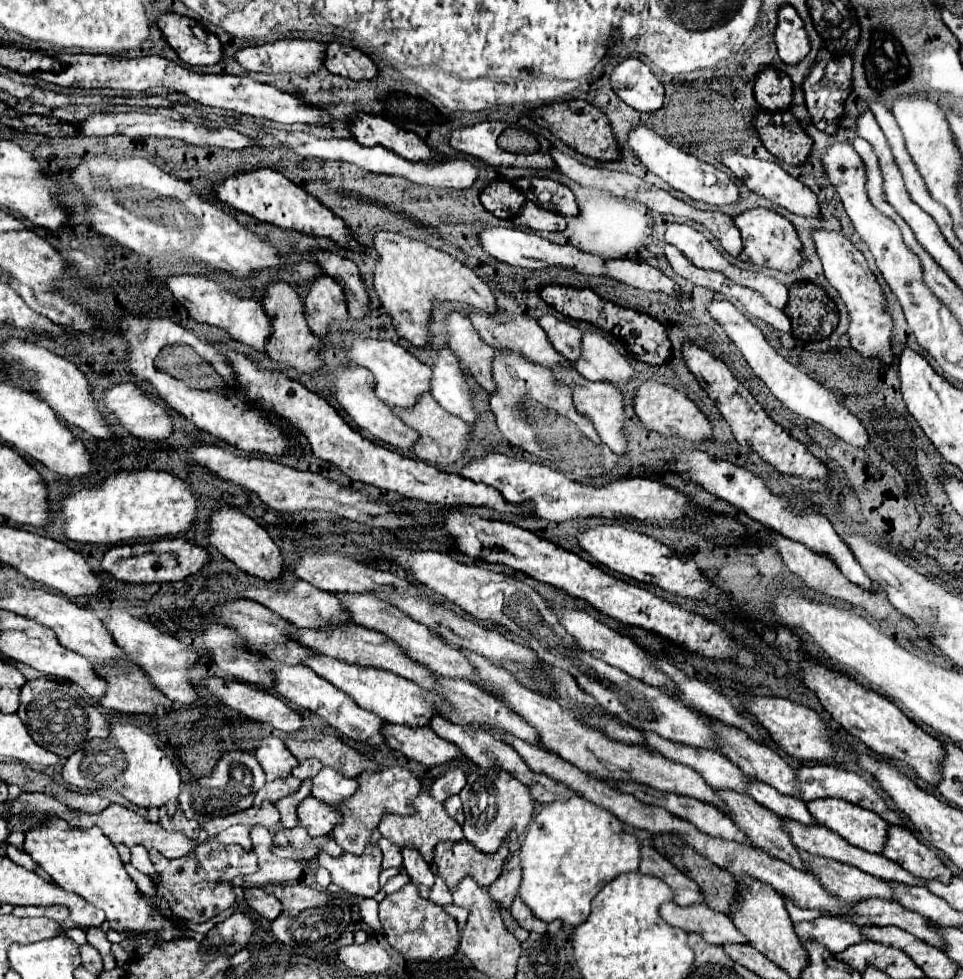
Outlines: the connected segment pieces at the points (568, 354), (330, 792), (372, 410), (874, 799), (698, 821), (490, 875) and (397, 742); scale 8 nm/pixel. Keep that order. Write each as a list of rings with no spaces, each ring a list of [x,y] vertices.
[[[543,316],[539,318],[539,326],[547,332],[551,344],[555,346],[555,350],[559,354],[563,354],[567,360],[575,362],[575,358],[579,358],[579,342],[581,342],[581,330],[571,326],[565,320],[557,320],[555,316]]]
[[[323,768],[315,778],[313,778],[313,796],[331,808],[339,810],[339,804],[357,790],[357,780],[355,778],[345,778],[341,776],[335,768]]]
[[[359,366],[355,370],[339,368],[339,372],[333,380],[333,384],[337,388],[335,396],[337,396],[339,406],[353,418],[353,422],[361,430],[367,430],[377,440],[391,444],[391,446],[403,450],[405,454],[413,454],[413,444],[419,440],[419,434],[413,428],[409,428],[399,416],[395,416],[393,410],[375,396],[375,386],[371,386],[371,382],[375,382],[375,378],[371,378],[371,372],[367,368],[359,368]]]
[[[813,764],[813,766],[801,766],[799,768],[799,790],[803,790],[803,800],[809,802],[809,800],[817,800],[817,798],[843,798],[851,804],[857,804],[861,808],[867,808],[867,810],[873,810],[877,812],[879,816],[883,816],[885,822],[889,824],[903,824],[901,816],[893,810],[887,808],[885,800],[877,796],[875,788],[863,780],[861,776],[857,776],[855,772],[847,772],[847,770],[841,770],[841,768],[835,768],[831,764]]]
[[[607,782],[607,784],[633,794],[637,800],[645,804],[661,806],[669,810],[671,814],[693,822],[701,832],[709,836],[719,836],[719,838],[733,840],[733,842],[747,842],[745,834],[737,830],[737,826],[725,814],[721,814],[715,806],[707,802],[699,802],[695,798],[687,798],[687,796],[679,796],[671,792],[659,792],[659,790],[653,790],[637,782]]]
[[[441,842],[435,848],[433,864],[449,892],[455,892],[461,878],[475,878],[479,886],[489,888],[499,878],[507,854],[507,842],[503,842],[495,854],[483,854],[469,842]]]
[[[387,724],[385,734],[387,734],[387,744],[393,750],[403,752],[407,758],[423,766],[441,766],[453,760],[459,762],[465,760],[465,756],[455,744],[439,738],[431,728],[409,728],[409,726]]]

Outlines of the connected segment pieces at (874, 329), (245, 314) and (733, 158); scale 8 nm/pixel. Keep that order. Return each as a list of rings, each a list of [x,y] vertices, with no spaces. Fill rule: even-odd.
[[[819,230],[813,232],[813,240],[817,246],[817,254],[823,262],[825,276],[829,284],[839,292],[841,300],[847,306],[849,312],[849,338],[851,346],[863,356],[863,358],[875,358],[883,364],[893,366],[895,354],[891,350],[891,332],[893,332],[893,318],[887,310],[885,294],[875,278],[875,274],[869,270],[863,254],[851,244],[849,238],[837,232]]]
[[[173,276],[167,280],[167,286],[173,292],[173,296],[177,298],[177,302],[181,302],[187,308],[189,316],[195,322],[217,326],[217,328],[225,330],[231,336],[231,340],[251,346],[253,350],[265,354],[267,342],[273,334],[273,326],[259,300],[237,298],[237,294],[223,290],[223,286],[219,286],[217,282],[213,282],[209,278],[201,278],[201,276]]]
[[[727,150],[727,152],[723,152],[723,164],[729,166],[733,170],[733,174],[739,180],[743,180],[749,190],[753,190],[759,196],[765,196],[773,204],[777,204],[777,206],[793,212],[793,214],[803,214],[805,218],[819,218],[821,216],[815,194],[805,184],[801,184],[797,178],[789,176],[777,162],[765,162],[765,160],[749,158],[749,156],[743,156],[739,152],[729,152]],[[795,206],[797,206],[797,212],[795,212]]]

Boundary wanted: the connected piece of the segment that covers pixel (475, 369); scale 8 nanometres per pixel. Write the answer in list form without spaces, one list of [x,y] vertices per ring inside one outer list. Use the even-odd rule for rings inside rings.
[[[451,314],[447,320],[449,328],[449,348],[459,358],[461,366],[467,366],[471,376],[489,392],[495,392],[495,380],[491,370],[491,358],[495,350],[487,346],[477,330],[471,326],[471,320],[463,314]]]

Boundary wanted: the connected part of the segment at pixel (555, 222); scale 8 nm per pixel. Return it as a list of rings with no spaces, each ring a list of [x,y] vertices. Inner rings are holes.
[[[527,202],[521,210],[519,216],[513,218],[513,222],[521,228],[529,228],[529,230],[547,230],[547,232],[555,232],[555,230],[565,230],[567,222],[561,214],[555,214],[551,210],[543,210],[531,202]]]

